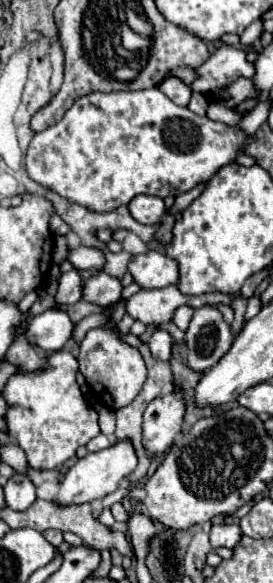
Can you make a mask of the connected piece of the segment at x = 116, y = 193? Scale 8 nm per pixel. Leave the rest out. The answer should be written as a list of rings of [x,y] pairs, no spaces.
[[[158,87],[112,93],[92,91],[78,97],[60,121],[34,135],[26,153],[26,171],[30,179],[60,197],[90,211],[108,213],[120,205],[128,205],[140,193],[164,199],[190,191],[198,183],[208,181],[220,167],[232,163],[244,141],[246,135],[238,127],[194,115],[188,107],[172,103]]]

